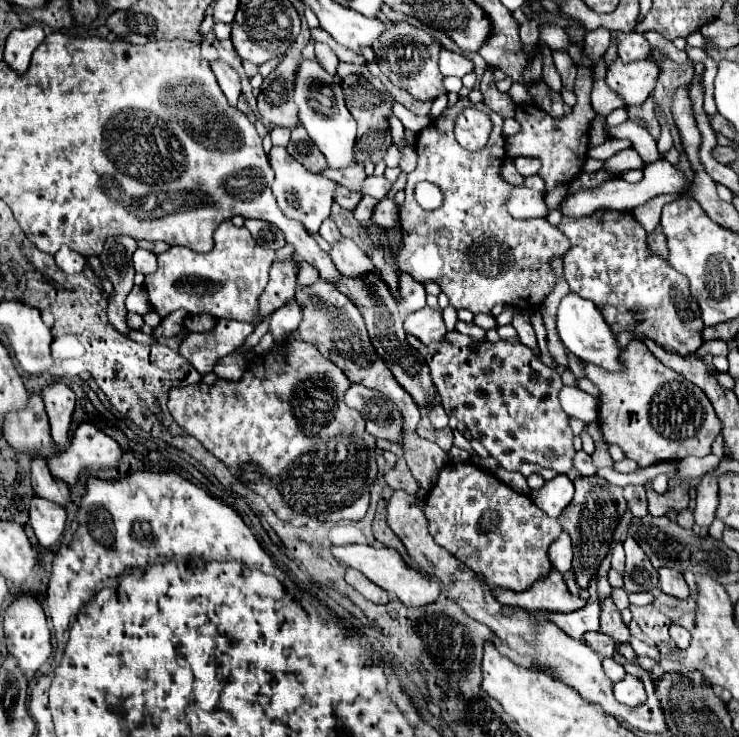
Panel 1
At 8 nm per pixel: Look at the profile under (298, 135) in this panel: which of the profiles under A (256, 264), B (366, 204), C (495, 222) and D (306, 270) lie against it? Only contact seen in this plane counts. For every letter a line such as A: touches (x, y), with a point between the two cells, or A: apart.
A: apart
B: apart
C: apart
D: apart

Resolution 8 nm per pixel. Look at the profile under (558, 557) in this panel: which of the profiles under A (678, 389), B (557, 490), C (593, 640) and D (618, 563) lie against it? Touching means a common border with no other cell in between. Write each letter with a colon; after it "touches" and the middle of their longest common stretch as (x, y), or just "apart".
A: apart
B: apart
C: apart
D: apart

